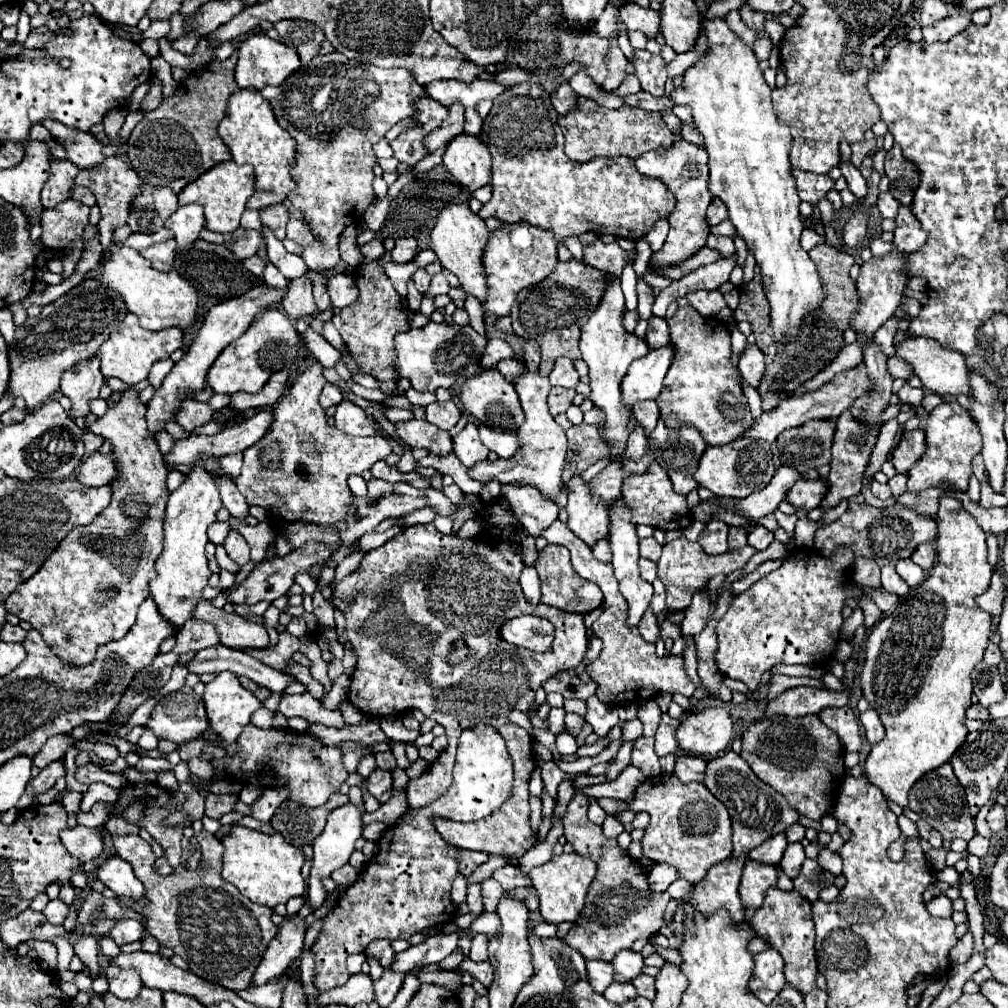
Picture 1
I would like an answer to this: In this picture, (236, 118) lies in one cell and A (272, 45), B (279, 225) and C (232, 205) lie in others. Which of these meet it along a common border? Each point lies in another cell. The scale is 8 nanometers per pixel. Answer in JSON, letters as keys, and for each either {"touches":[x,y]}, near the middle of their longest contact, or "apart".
{"A":{"touches":[248,88]},"B":{"touches":[269,205]},"C":{"touches":[254,178]}}

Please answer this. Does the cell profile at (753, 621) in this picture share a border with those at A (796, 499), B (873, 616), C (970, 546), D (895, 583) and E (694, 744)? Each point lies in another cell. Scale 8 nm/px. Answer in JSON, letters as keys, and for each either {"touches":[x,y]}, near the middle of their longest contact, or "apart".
{"A":"apart","B":{"touches":[872,599]},"C":{"touches":[895,607]},"D":{"touches":[891,592]},"E":"apart"}

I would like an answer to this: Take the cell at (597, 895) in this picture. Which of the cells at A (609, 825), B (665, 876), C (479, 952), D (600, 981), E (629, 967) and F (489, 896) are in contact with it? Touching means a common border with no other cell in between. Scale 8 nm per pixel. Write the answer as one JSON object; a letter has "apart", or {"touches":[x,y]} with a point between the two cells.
{"A":{"touches":[605,835]},"B":{"touches":[650,888]},"C":"apart","D":{"touches":[598,959]},"E":{"touches":[618,952]},"F":"apart"}

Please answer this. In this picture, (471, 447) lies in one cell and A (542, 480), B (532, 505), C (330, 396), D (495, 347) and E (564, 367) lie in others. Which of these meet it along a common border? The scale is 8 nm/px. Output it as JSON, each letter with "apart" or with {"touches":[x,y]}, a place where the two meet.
{"A":{"touches":[478,462]},"B":"apart","C":"apart","D":"apart","E":"apart"}

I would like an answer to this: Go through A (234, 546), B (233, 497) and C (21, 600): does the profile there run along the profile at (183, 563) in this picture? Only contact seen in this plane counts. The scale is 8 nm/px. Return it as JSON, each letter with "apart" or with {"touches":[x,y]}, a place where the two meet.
{"A":"apart","B":{"touches":[218,490]},"C":{"touches":[162,546]}}

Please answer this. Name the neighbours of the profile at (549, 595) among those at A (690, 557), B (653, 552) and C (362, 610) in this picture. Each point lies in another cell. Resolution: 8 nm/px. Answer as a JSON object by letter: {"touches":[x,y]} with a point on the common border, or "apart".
{"A":"apart","B":"apart","C":{"touches":[562,608]}}

